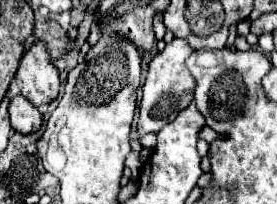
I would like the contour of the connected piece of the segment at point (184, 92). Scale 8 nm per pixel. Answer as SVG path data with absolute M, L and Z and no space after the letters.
M174 37L162 51L158 51L150 65L148 65L148 75L142 87L142 101L140 101L140 119L138 119L138 135L146 135L146 133L156 133L158 129L162 129L168 121L172 121L180 111L184 111L192 97L194 97L194 87L196 87L196 79L188 73L184 61L190 57L194 49L188 45L188 41Z

